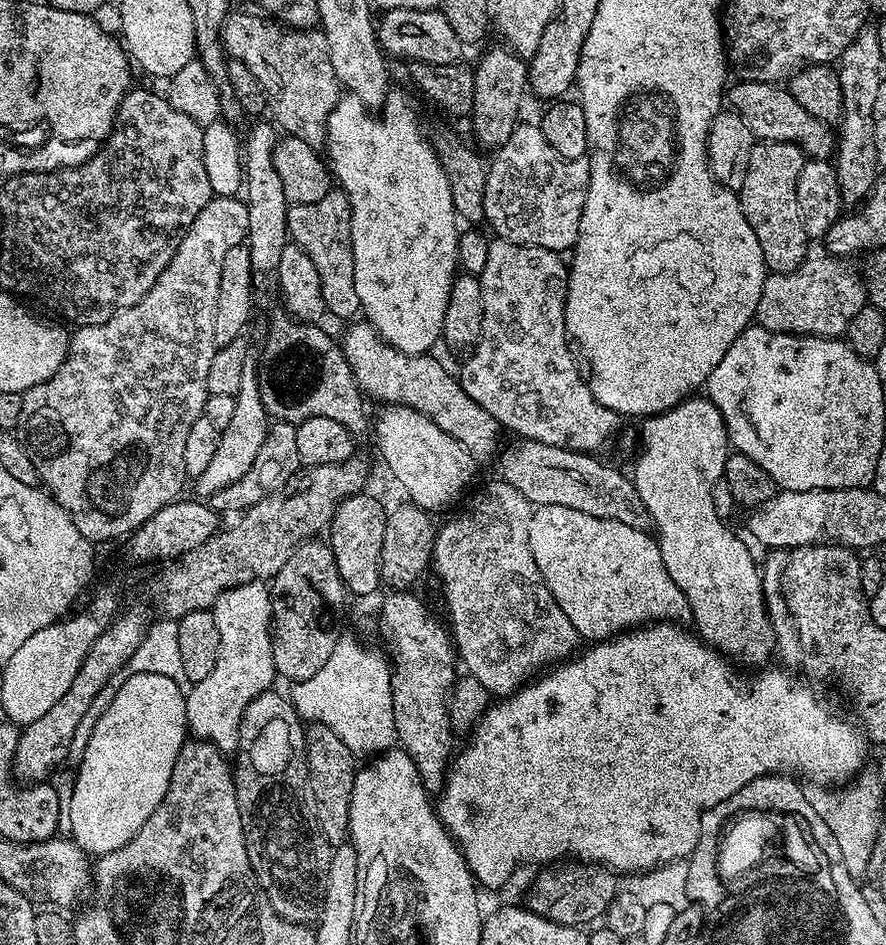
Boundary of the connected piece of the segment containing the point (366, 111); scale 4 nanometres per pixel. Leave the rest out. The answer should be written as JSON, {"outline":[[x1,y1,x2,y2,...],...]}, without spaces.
{"outline":[[389,91,379,114,356,96,344,94,328,115,326,160,335,183,350,202,354,290,358,290,363,319,399,352,411,356,431,353,444,330,446,302,450,302,450,286,458,275,456,259,460,256,456,207,446,170,436,155,433,141,424,137,416,112,402,93]]}

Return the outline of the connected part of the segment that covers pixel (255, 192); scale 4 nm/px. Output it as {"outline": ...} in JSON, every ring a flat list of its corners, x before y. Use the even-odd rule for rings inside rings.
{"outline":[[271,123,256,124,248,132,248,141,242,144,242,159,246,177,246,203,248,206,248,239,246,246,250,250,252,271,257,277,275,277,282,250,289,243,288,199,282,182,278,179,278,170,274,170,274,146,278,132]]}

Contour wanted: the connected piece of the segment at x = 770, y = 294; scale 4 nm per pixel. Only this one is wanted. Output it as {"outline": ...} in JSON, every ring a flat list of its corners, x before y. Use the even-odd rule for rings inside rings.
{"outline":[[821,256,821,260,805,260,798,270,765,275,762,298,758,298,754,317,759,327,771,332,793,332,795,336,840,338,847,333,850,318,866,306,864,281,847,259]]}

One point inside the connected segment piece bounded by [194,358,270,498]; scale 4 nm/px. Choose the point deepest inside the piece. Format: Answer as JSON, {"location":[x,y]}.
{"location":[240,440]}

